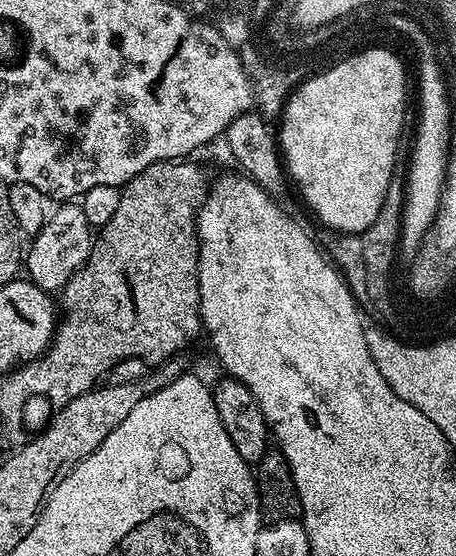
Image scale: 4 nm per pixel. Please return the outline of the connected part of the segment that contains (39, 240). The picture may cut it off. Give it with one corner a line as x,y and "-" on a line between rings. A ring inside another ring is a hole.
62,202
47,215
42,229
33,233
24,252
25,275
36,286
51,294
61,293
62,287
72,279
84,261
90,256
92,227
84,216
81,203
-
91,233
91,236
90,236

